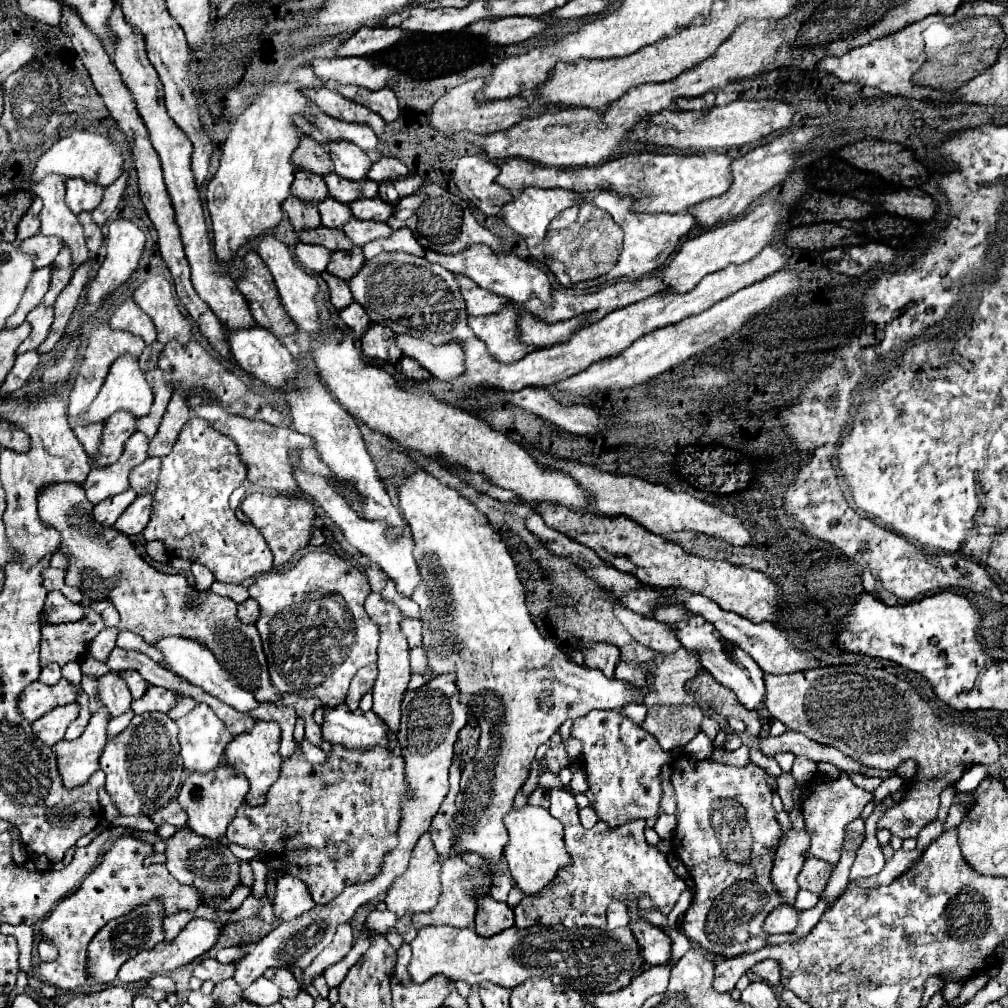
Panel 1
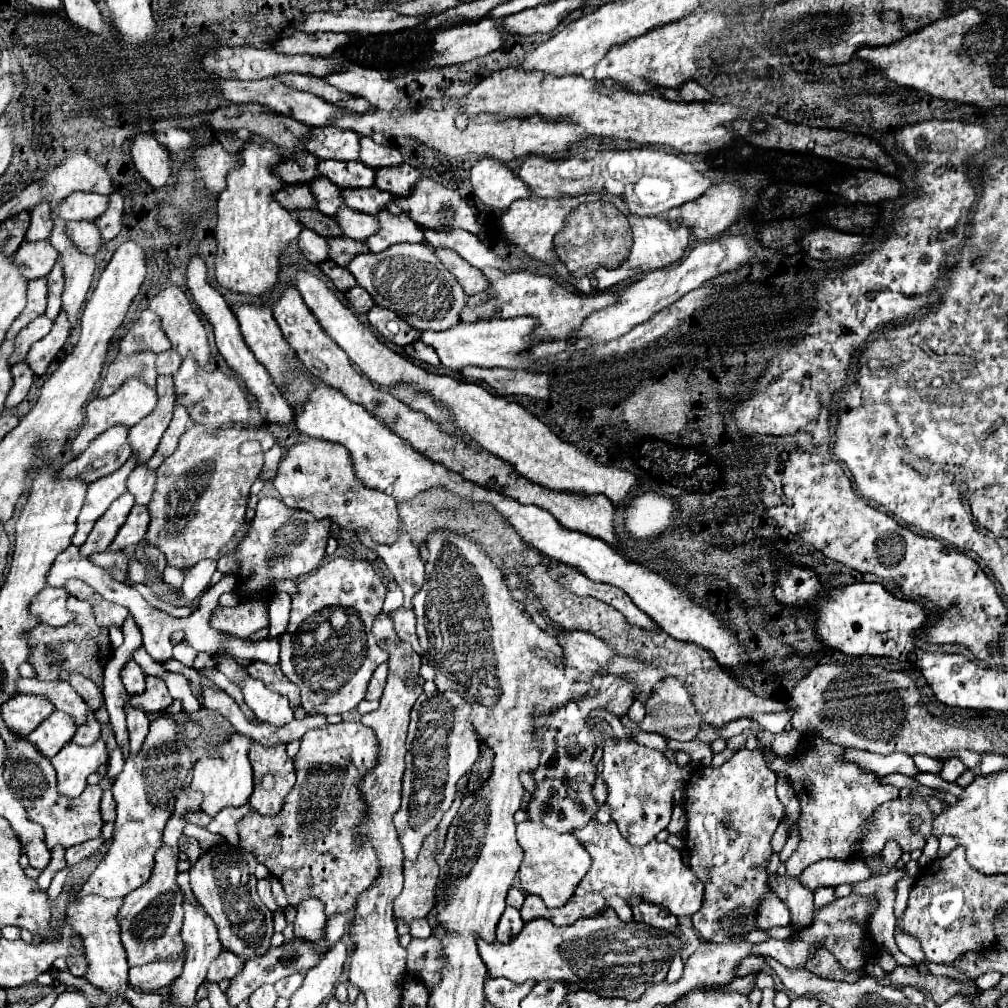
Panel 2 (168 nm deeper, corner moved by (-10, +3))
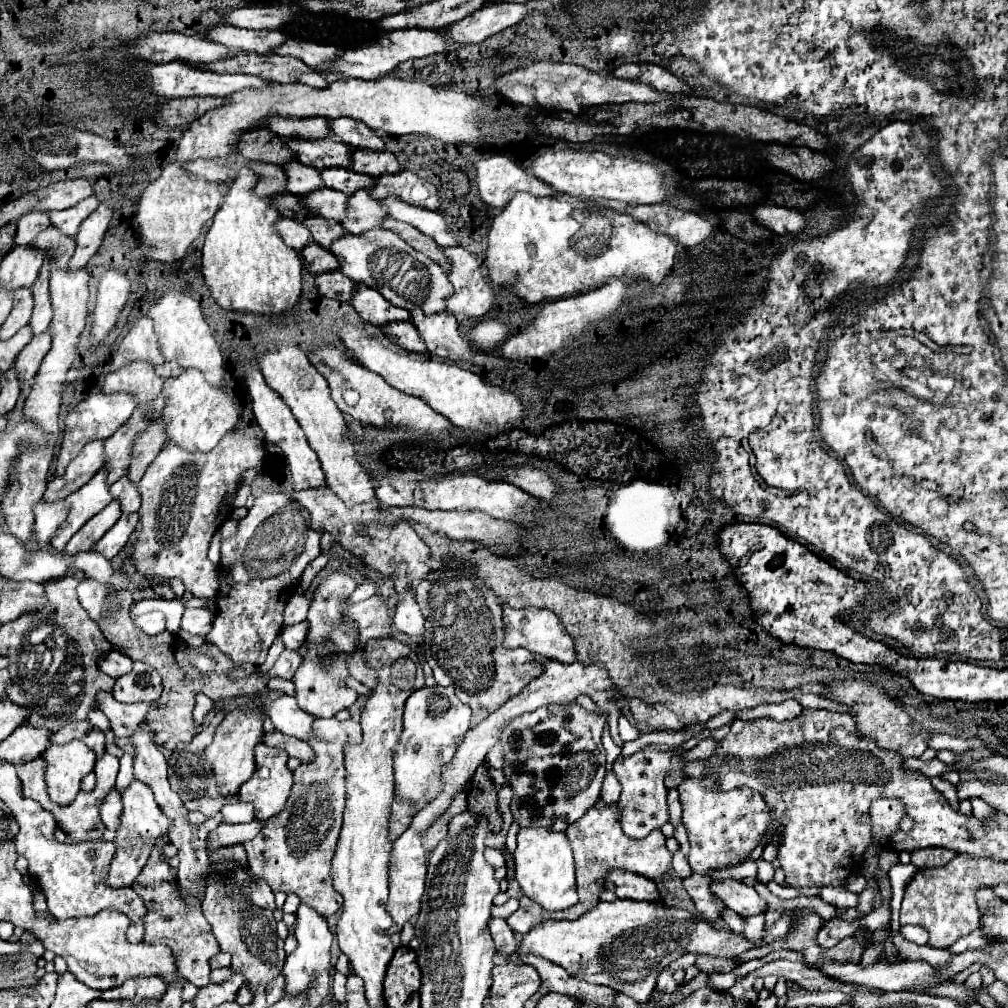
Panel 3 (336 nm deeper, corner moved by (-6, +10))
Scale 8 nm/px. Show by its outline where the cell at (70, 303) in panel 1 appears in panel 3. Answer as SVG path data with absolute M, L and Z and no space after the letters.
M38 334L30 340L28 346L24 346L24 350L18 354L18 358L14 362L16 376L20 382L26 382L36 376L38 366L48 350L50 350L50 336L48 334Z

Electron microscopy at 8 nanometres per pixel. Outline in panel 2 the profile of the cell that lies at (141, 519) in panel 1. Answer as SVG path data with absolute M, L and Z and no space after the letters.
M134 505L126 523L120 527L116 539L112 541L110 549L112 551L122 551L126 547L132 547L136 545L138 541L142 541L142 537L146 535L148 531L148 525L150 525L150 513L148 513L148 507L144 505Z

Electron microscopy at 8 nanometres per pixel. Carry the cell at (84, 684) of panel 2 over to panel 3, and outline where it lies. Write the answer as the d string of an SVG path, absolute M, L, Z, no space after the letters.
M98 694L98 702L100 702L102 712L112 722L112 730L114 730L114 734L118 738L132 736L136 732L136 728L144 722L148 708L154 706L154 704L148 704L148 702L142 702L142 704L120 704L110 694Z

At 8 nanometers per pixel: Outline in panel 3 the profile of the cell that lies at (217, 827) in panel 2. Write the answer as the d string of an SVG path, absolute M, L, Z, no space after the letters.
M232 802L222 808L222 816L224 816L224 822L228 824L250 822L254 818L254 808L246 802Z

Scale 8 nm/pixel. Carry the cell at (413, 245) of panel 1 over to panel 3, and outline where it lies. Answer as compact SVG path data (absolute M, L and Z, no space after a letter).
M358 190L352 196L348 196L348 210L346 216L340 220L344 230L350 234L360 234L370 228L380 228L382 220L386 218L386 212L382 210L380 200L370 198L366 190Z

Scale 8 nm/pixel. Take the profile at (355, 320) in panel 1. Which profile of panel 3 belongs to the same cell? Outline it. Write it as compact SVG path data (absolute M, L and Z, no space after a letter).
M334 270L334 272L324 272L316 276L316 288L322 296L332 298L332 300L342 300L348 302L354 294L356 282L346 278L342 272Z

